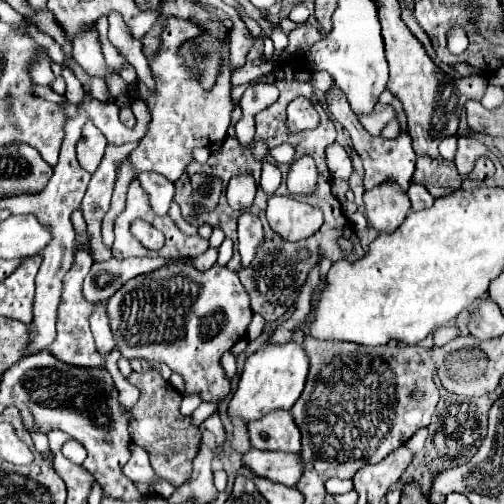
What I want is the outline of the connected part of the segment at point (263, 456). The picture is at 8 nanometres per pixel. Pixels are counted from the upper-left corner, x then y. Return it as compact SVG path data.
M250 450L242 466L252 474L264 476L272 482L284 484L284 486L296 486L296 482L302 478L302 460L300 454L288 454L288 452L262 452L262 450Z

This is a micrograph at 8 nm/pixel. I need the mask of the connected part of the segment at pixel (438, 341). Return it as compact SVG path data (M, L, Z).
M454 324L452 326L442 326L434 334L434 346L444 346L446 342L454 340L456 336L460 336L460 328L458 326L454 326Z

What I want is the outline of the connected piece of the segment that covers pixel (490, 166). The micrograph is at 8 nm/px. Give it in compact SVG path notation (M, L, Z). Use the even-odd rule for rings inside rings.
M485 157L479 158L474 166L472 172L468 175L471 180L483 181L486 178L493 176L495 173L495 166L493 162Z

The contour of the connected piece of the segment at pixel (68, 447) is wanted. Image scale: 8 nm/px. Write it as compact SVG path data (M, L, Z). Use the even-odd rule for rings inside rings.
M68 440L68 442L62 446L62 454L64 454L68 460L76 462L76 464L82 464L84 458L86 458L86 450L84 450L82 444L78 444L78 440Z

